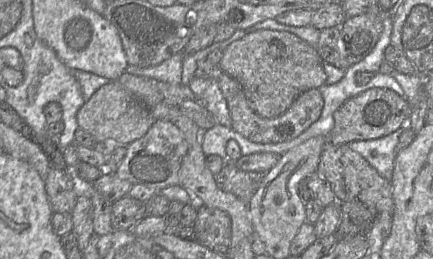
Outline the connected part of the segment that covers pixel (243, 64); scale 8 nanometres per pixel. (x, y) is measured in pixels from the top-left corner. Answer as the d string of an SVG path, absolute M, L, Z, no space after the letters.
M260 29L248 33L223 51L219 66L239 82L250 107L264 118L280 116L302 92L319 89L327 80L317 49L287 31Z

